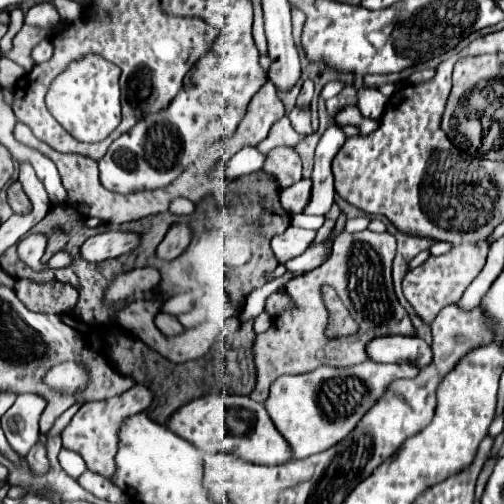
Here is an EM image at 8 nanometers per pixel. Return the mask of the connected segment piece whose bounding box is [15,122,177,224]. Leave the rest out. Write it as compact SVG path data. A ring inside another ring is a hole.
M17 122L17 126L15 126L15 138L19 142L23 142L23 144L33 146L35 150L43 152L49 160L53 160L53 164L59 170L63 188L67 190L67 204L69 206L75 206L75 210L79 214L83 214L83 216L95 216L95 218L99 218L101 222L107 222L107 224L123 224L123 222L131 222L131 220L141 220L141 218L145 218L149 214L167 212L169 202L173 198L177 198L177 180L171 182L165 188L151 190L151 192L135 192L135 194L127 194L127 196L113 194L113 192L109 192L109 190L105 190L101 186L99 176L97 176L97 162L95 160L85 158L85 156L77 156L77 154L61 154L61 152L53 150L45 142L37 140L33 136L33 132L29 130L29 126L23 124L23 122ZM85 204L89 204L89 206L85 206Z

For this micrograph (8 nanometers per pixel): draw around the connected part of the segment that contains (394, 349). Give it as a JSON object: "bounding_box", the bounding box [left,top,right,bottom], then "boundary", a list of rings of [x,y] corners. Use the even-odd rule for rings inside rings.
{"bounding_box":[367,336,431,368],"boundary":[[[381,336],[369,340],[367,356],[373,362],[407,362],[423,368],[431,362],[431,348],[425,340],[415,336]]]}

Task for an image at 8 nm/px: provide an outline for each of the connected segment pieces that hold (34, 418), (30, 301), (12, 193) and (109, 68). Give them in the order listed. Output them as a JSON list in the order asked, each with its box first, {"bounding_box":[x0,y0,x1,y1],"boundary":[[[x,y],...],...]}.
[{"bounding_box":[1,394,45,456],"boundary":[[[21,394],[15,404],[1,416],[1,428],[11,448],[25,456],[39,438],[39,416],[45,410],[45,398],[37,394]]]},{"bounding_box":[15,280,79,314],"boundary":[[[19,280],[15,288],[19,300],[33,312],[43,314],[65,314],[77,306],[79,292],[65,284],[59,294],[55,294],[55,282],[39,284],[33,280]]]},{"bounding_box":[7,182,31,214],"boundary":[[[13,182],[7,188],[7,202],[13,208],[13,212],[17,212],[17,214],[27,214],[31,210],[31,202],[25,196],[25,192],[23,192],[23,188],[21,188],[19,182]]]},{"bounding_box":[47,58,121,142],"boundary":[[[101,58],[101,64],[93,68],[93,72],[85,72],[85,76],[69,76],[69,72],[75,72],[77,62],[67,66],[67,76],[61,72],[55,80],[53,86],[47,92],[47,108],[57,118],[57,122],[69,130],[77,140],[85,142],[99,142],[107,138],[107,134],[121,121],[121,88],[119,78],[121,69],[109,60]]]}]

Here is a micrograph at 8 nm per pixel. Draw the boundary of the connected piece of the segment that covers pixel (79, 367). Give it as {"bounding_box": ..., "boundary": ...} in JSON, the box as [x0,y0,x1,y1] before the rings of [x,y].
{"bounding_box":[45,362,87,394],"boundary":[[[63,362],[57,364],[55,368],[51,368],[45,376],[45,382],[49,386],[53,386],[59,392],[65,394],[73,394],[81,388],[85,388],[87,384],[87,372],[83,364],[75,364],[75,362]]]}

